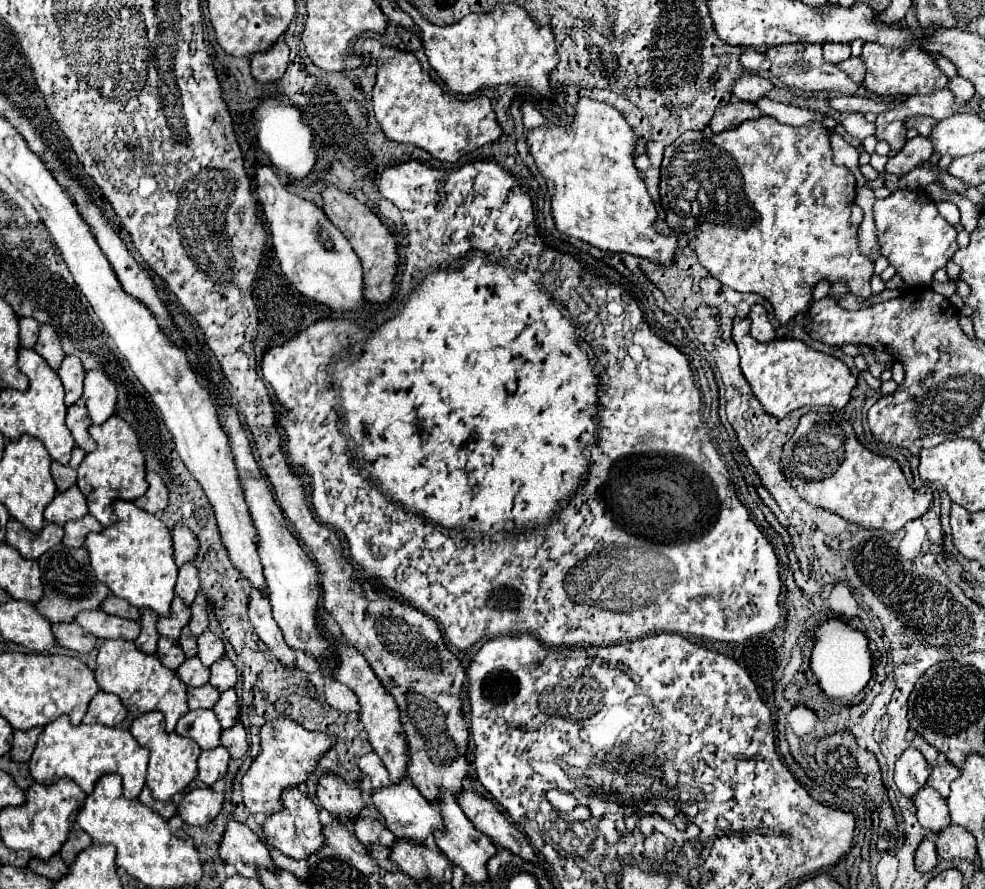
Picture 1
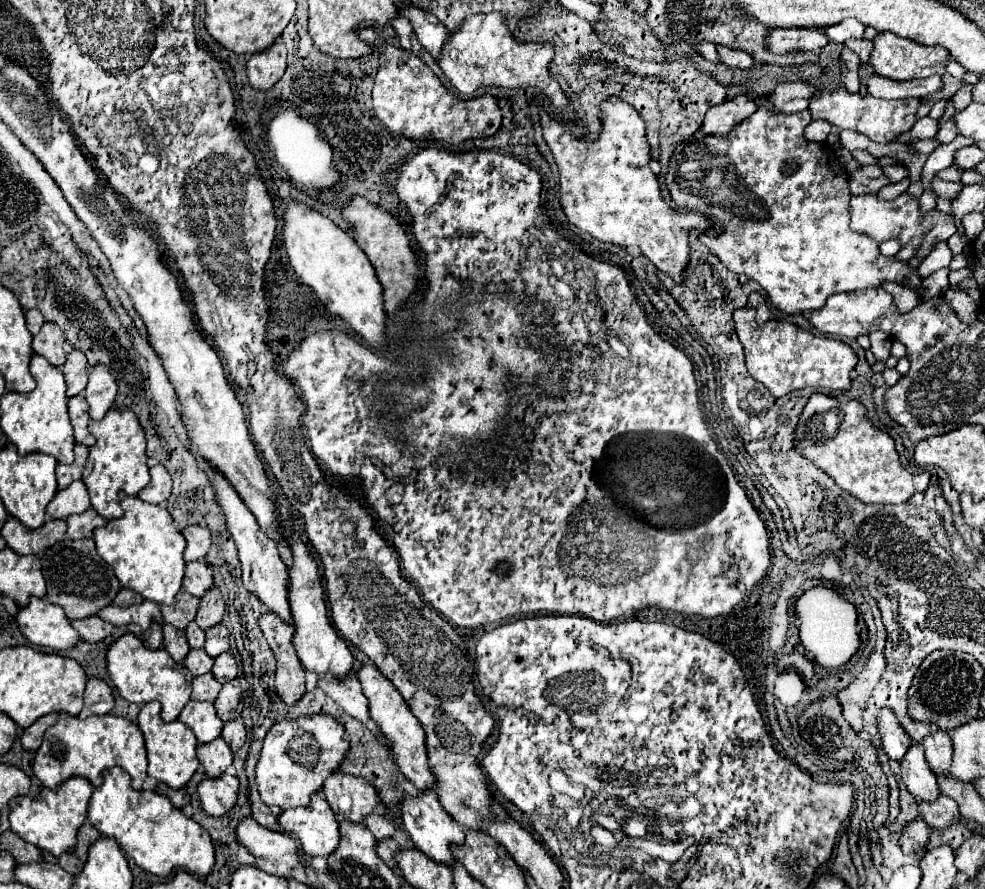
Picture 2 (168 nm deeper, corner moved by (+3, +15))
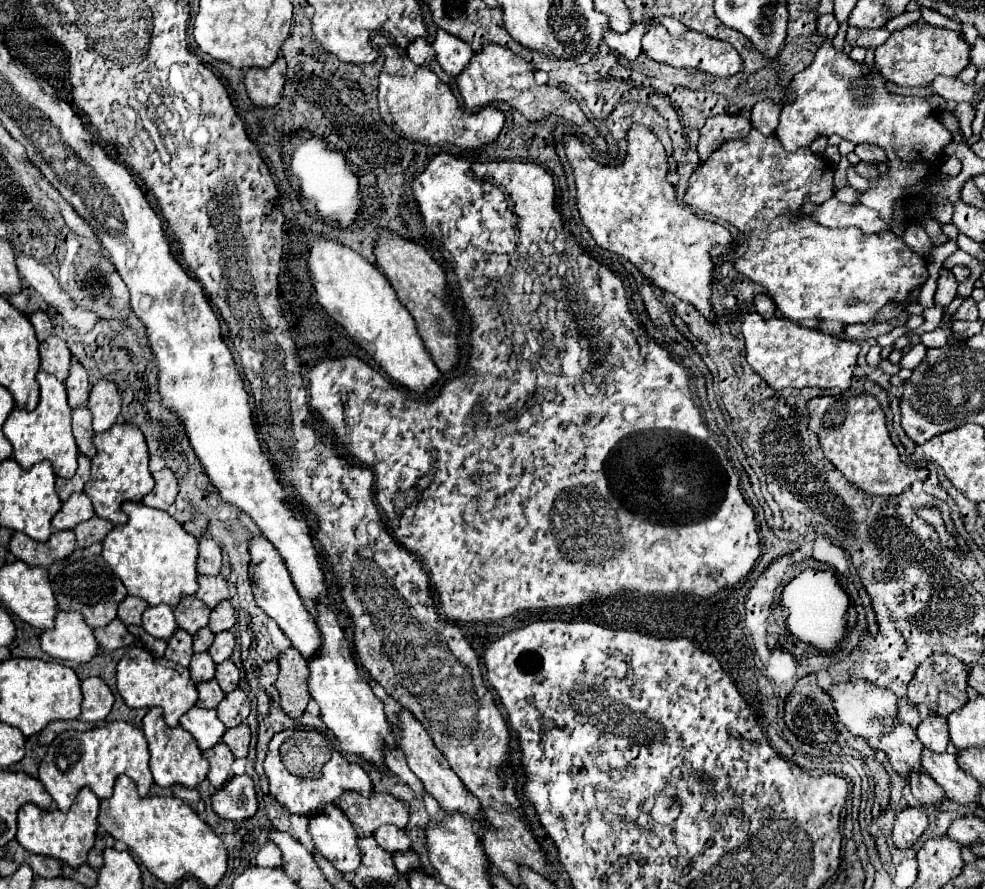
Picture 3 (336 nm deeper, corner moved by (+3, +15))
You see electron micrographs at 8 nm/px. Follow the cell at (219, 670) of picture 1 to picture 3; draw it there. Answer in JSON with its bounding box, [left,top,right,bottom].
[216,660,240,692]

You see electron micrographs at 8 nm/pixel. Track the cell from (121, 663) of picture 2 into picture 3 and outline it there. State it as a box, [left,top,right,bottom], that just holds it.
[116,646,198,728]

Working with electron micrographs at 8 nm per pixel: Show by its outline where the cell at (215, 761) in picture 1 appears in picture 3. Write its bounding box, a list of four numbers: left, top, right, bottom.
[204,742,234,790]

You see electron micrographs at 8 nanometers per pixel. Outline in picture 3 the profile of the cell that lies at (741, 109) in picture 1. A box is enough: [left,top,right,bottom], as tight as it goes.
[698,114,752,160]

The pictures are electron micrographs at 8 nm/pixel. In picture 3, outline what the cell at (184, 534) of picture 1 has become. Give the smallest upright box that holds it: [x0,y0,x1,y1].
[198,538,222,574]

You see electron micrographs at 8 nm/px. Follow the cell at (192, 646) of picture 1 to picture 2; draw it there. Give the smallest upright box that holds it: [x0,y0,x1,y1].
[186,622,206,648]

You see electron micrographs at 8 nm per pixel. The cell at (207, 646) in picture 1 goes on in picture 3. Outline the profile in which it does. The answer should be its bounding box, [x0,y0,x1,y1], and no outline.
[210,630,234,664]

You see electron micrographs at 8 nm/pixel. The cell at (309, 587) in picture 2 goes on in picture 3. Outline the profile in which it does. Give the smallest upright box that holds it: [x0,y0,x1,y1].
[308,602,396,768]

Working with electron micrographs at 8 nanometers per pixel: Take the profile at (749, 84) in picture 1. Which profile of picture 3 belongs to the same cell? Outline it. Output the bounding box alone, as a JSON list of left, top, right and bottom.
[642,18,742,76]

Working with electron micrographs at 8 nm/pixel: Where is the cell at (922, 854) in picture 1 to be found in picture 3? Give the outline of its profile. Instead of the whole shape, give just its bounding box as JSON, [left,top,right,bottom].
[892,806,928,848]

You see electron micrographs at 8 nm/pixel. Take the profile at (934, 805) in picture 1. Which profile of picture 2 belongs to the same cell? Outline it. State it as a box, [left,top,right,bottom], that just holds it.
[900,742,940,802]

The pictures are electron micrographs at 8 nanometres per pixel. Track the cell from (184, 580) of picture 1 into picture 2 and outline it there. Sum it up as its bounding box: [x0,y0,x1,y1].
[182,562,214,598]

